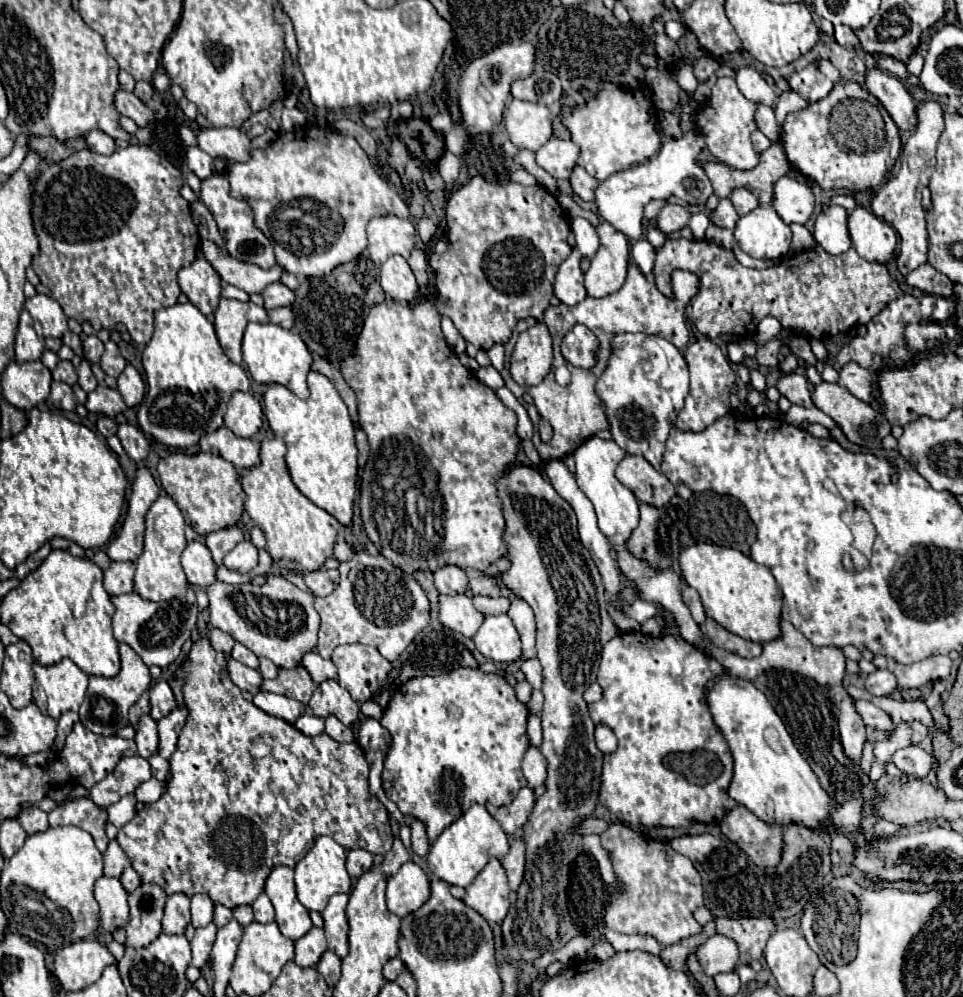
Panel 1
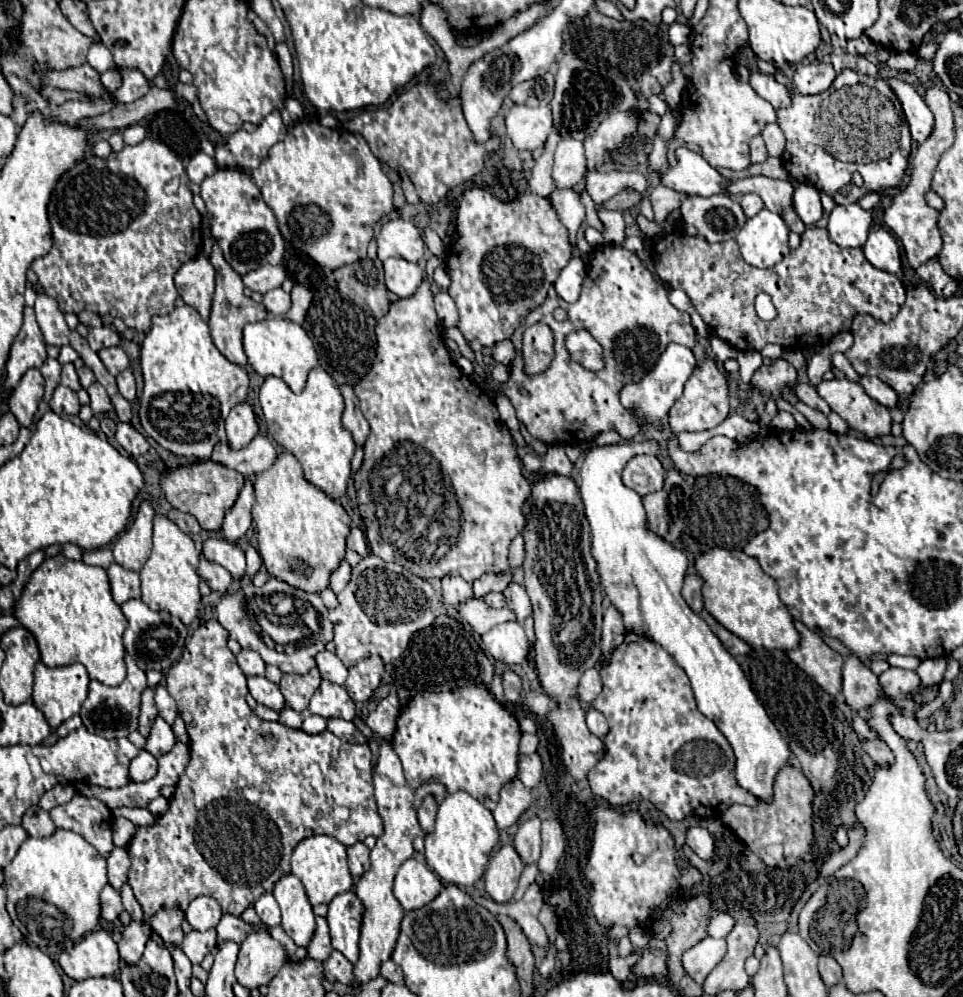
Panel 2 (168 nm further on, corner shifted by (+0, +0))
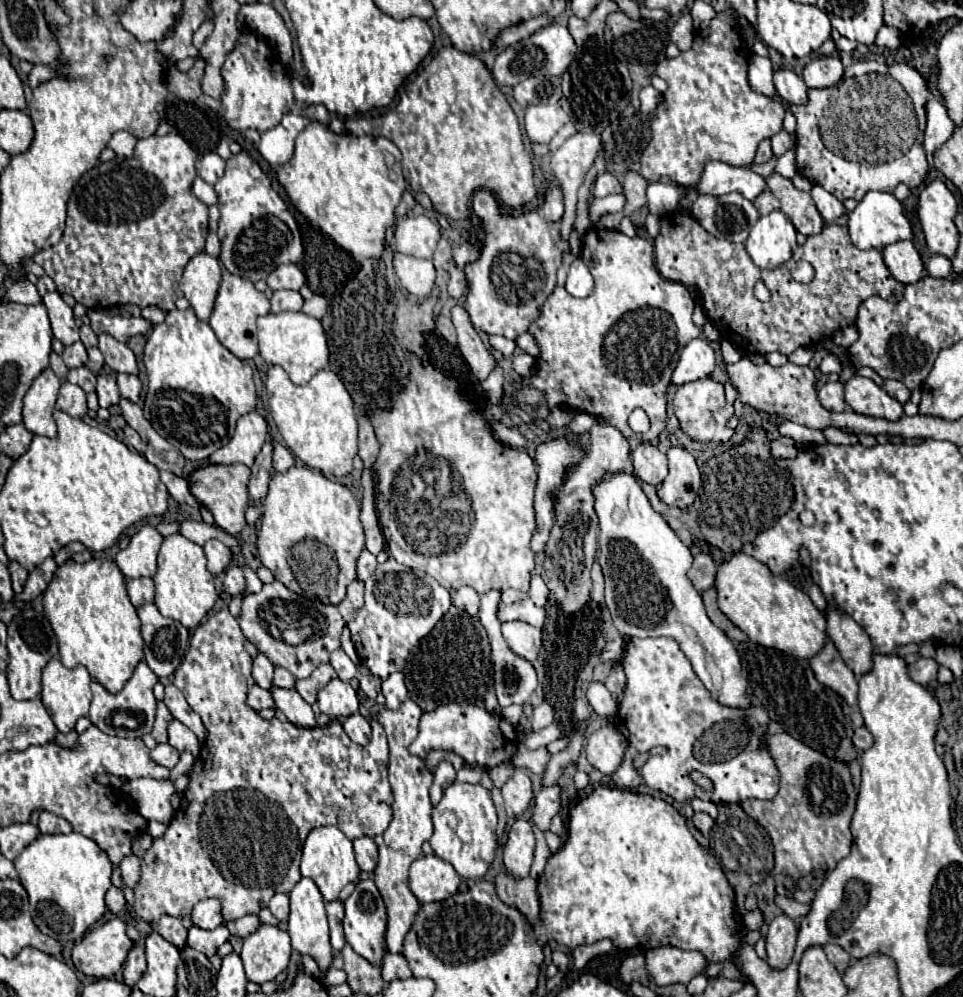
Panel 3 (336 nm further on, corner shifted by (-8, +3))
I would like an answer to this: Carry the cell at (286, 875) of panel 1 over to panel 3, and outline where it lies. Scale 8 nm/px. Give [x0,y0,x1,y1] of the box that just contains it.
[288,877,332,981]

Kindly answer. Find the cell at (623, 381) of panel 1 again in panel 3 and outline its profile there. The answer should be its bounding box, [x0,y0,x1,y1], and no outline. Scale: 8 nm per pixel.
[672,339,716,387]

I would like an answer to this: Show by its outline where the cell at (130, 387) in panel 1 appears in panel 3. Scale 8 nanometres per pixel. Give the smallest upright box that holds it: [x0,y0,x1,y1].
[118,375,142,401]

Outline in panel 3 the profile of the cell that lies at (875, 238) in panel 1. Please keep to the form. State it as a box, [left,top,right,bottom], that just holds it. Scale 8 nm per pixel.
[882,241,924,285]

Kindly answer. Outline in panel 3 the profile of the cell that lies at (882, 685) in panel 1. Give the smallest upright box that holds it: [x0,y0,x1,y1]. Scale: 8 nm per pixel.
[908,657,938,685]

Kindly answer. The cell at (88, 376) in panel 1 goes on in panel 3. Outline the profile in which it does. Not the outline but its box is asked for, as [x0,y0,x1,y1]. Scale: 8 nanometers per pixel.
[86,349,104,373]

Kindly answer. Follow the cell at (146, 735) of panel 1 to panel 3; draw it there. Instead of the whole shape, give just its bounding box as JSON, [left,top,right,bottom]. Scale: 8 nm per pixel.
[168,719,198,755]

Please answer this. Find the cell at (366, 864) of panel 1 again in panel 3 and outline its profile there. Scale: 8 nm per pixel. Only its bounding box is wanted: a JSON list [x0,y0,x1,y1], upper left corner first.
[354,837,378,871]

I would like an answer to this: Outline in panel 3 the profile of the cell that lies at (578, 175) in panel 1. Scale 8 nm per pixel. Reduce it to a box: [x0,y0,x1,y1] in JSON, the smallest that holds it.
[594,173,622,197]

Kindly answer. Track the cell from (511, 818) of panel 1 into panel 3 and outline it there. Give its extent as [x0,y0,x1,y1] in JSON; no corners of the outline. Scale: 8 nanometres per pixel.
[502,767,534,819]

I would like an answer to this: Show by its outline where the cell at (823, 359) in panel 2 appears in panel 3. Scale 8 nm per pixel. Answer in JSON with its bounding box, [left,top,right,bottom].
[820,355,840,375]

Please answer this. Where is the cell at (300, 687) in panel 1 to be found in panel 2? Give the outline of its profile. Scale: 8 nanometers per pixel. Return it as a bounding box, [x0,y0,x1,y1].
[280,668,320,712]

